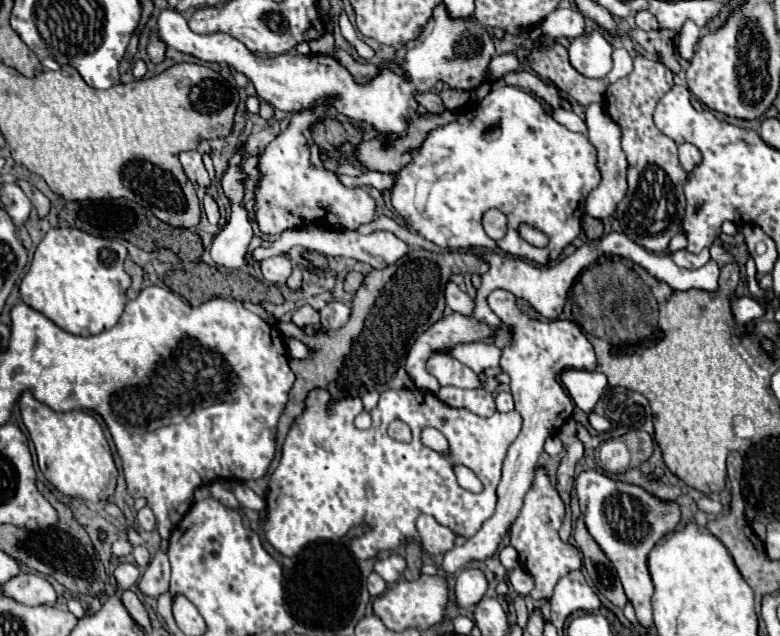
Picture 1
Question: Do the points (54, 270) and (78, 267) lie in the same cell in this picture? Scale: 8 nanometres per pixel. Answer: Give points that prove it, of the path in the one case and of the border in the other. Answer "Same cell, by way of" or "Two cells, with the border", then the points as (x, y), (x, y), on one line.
Same cell, by way of (59, 273)

